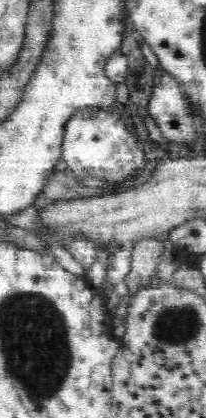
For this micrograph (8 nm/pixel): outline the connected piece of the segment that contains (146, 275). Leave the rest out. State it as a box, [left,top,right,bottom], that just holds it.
[124,237,167,294]

